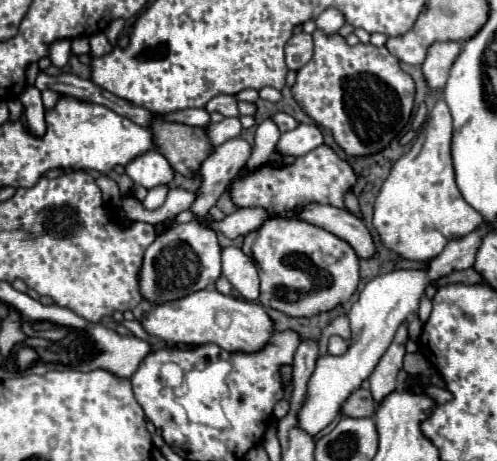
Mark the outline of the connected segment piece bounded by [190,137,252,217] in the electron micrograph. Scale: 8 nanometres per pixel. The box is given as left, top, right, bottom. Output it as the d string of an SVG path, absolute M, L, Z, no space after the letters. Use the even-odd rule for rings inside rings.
M240 137L216 147L202 165L202 185L198 191L198 199L194 201L190 211L194 211L198 217L210 217L208 209L226 191L226 185L240 173L250 153L250 143Z

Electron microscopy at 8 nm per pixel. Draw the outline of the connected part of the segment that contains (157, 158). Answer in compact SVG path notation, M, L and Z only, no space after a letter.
M146 151L146 153L138 155L134 161L130 161L130 163L126 165L126 173L128 173L128 177L134 181L134 185L142 185L144 189L154 189L154 187L158 187L158 185L170 185L172 179L174 179L174 169L172 169L172 165L170 165L168 159L166 159L162 153L158 153L158 151Z

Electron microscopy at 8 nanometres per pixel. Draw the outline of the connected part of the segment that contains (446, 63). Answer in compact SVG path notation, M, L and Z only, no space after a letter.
M456 41L434 43L428 49L428 57L422 65L422 71L424 71L424 77L432 89L446 85L450 67L456 61L456 57L460 55L460 51L462 51L462 43L456 43Z

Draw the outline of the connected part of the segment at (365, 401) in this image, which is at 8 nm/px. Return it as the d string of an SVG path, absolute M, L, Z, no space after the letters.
M356 389L342 405L342 415L346 417L372 417L376 413L376 403L368 389Z

